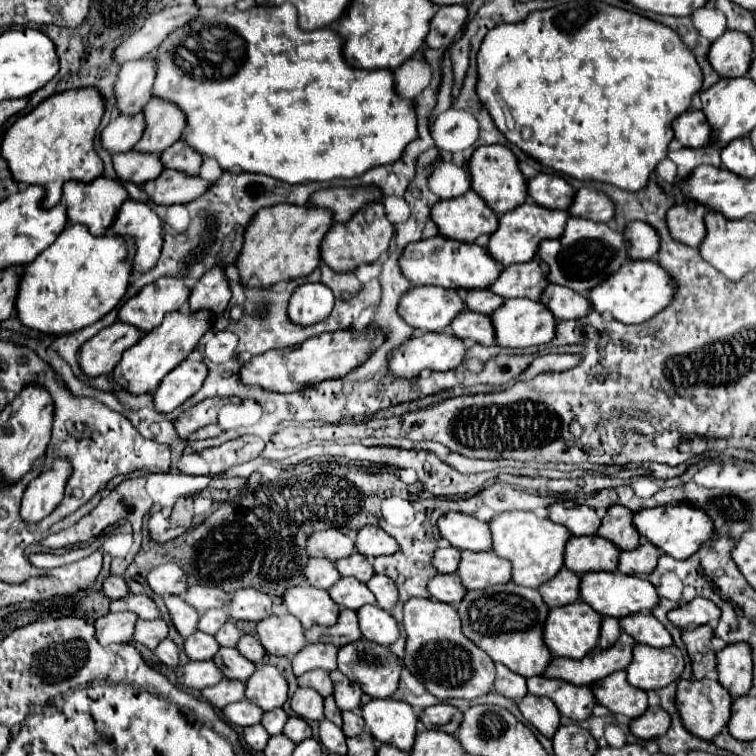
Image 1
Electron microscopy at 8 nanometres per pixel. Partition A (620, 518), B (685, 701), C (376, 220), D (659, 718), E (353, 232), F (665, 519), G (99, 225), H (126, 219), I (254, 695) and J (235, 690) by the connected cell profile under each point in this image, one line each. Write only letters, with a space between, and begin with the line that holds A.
A
B
C E
D
F
G
H
I
J

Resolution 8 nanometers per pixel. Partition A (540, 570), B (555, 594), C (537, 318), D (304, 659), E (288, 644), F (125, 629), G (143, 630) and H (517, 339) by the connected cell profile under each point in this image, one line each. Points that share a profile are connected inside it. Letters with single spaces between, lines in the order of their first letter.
A
B
C H
D
E
F
G

